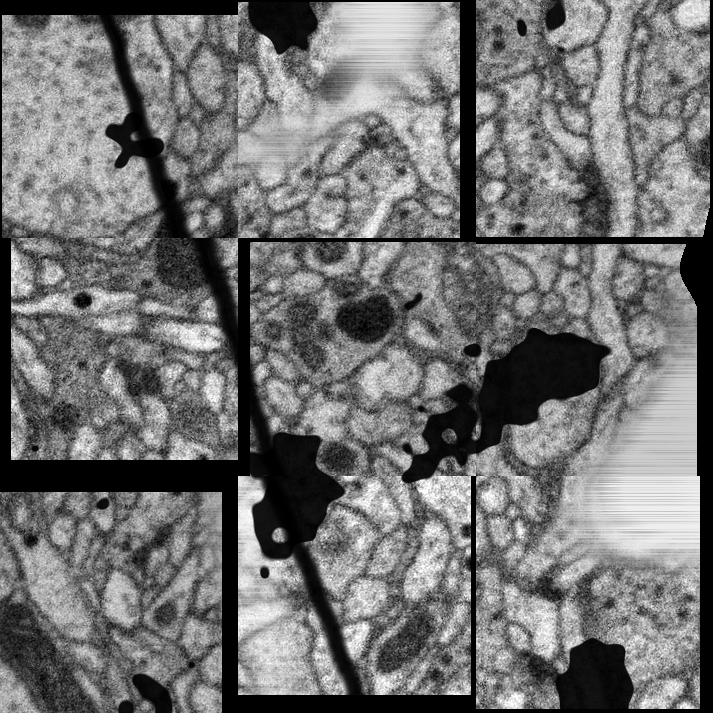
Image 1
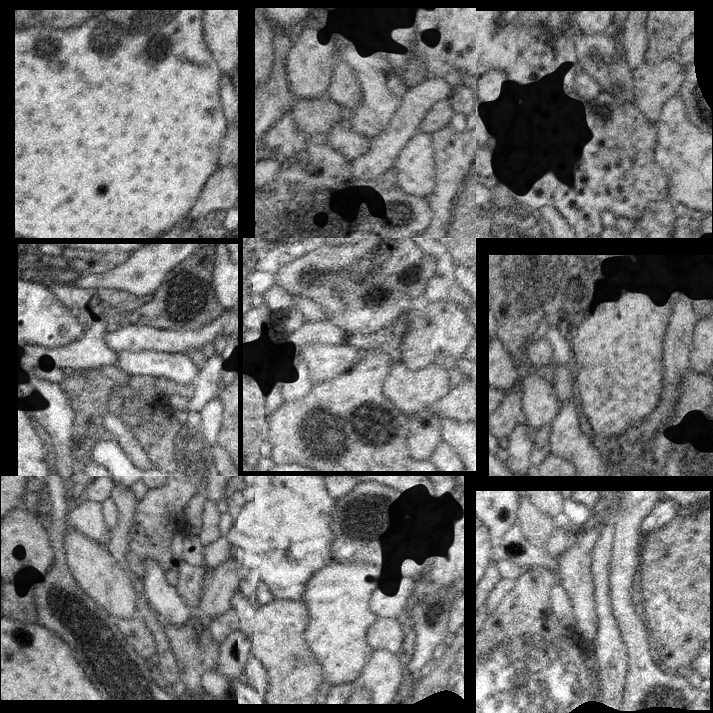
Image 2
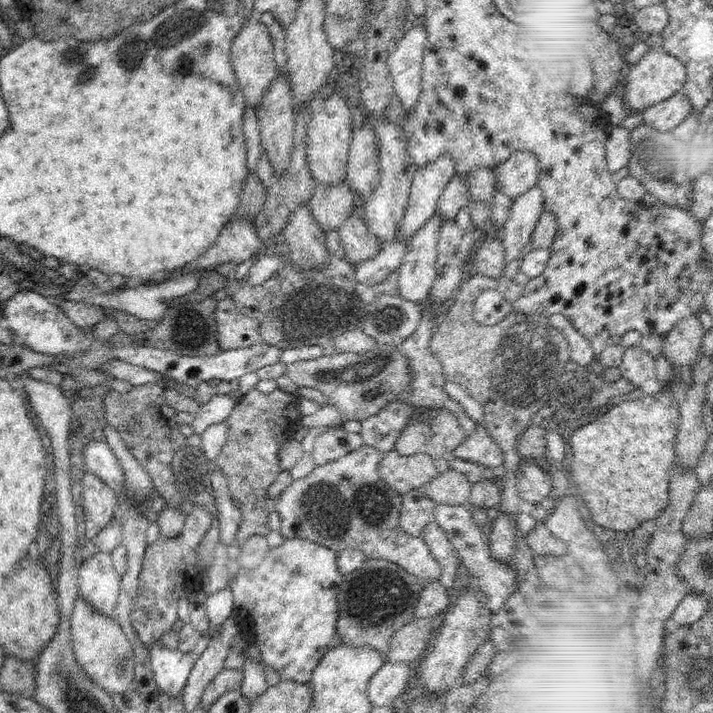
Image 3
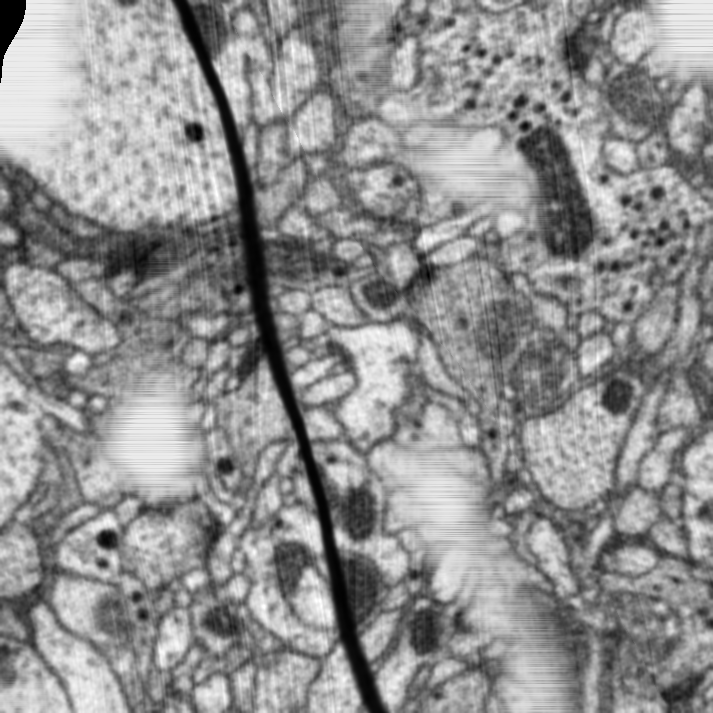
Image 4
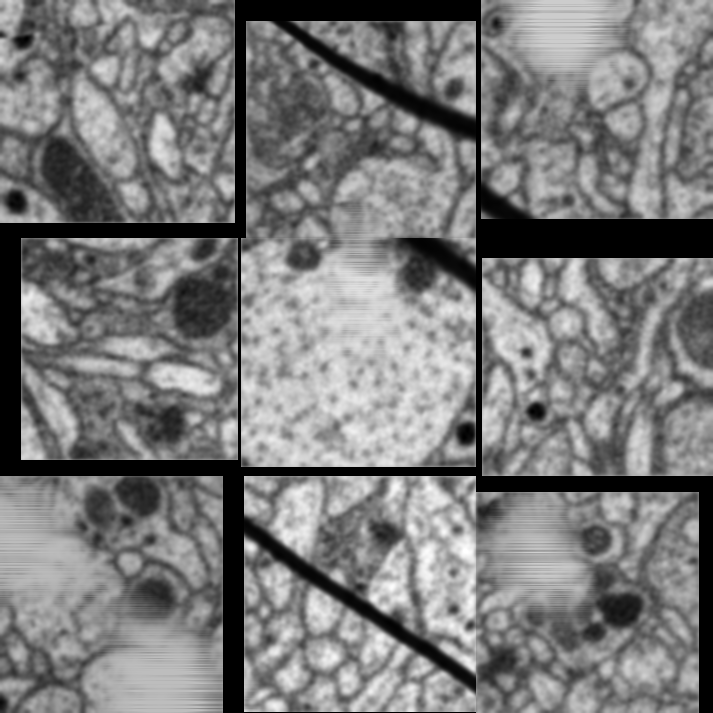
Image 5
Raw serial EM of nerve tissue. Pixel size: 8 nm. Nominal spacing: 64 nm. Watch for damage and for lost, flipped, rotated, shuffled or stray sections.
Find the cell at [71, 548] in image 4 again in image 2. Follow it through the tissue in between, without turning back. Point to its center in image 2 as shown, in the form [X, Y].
[88, 519]

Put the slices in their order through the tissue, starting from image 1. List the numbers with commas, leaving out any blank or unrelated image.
1, 5, 2, 3, 4

